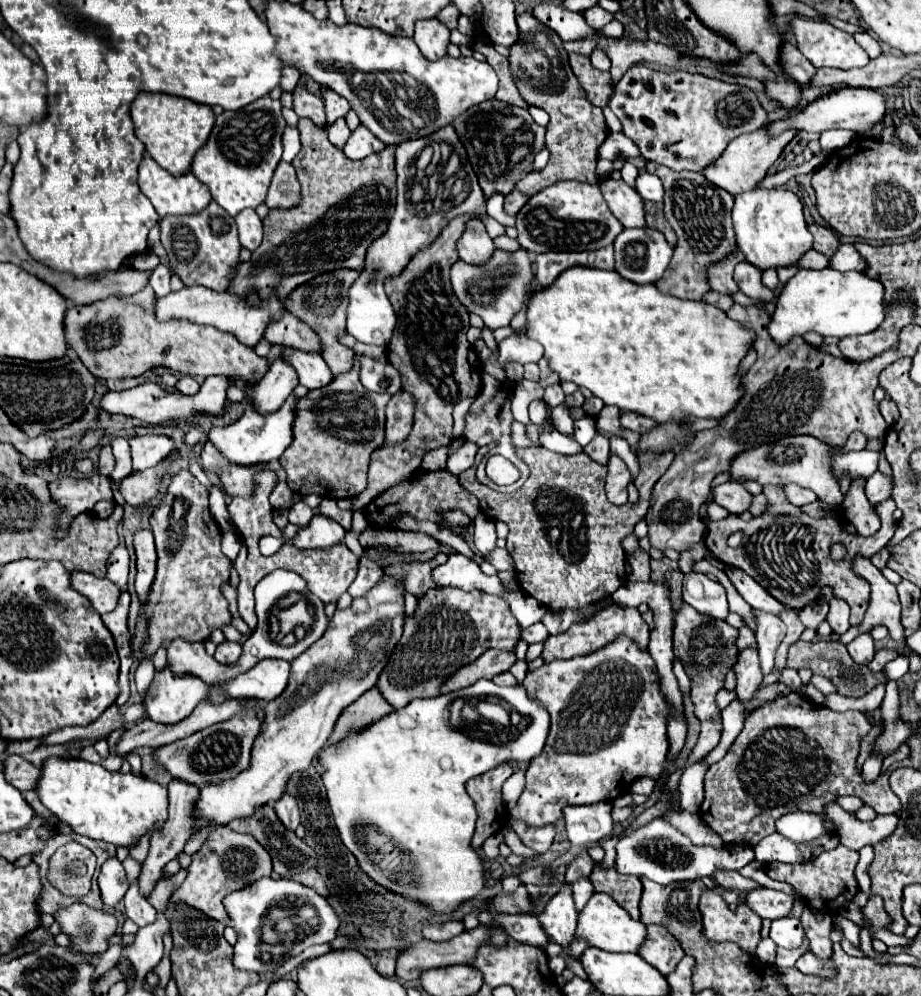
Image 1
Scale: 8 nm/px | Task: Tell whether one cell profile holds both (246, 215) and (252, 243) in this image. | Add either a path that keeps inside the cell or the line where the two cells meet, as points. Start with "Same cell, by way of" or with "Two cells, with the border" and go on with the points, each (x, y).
Same cell, by way of (247, 242)

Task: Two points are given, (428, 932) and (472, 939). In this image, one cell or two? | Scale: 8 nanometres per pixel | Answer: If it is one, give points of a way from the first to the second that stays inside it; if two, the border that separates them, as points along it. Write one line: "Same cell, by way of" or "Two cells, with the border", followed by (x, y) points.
Two cells, with the border (419, 936), (426, 938), (426, 941), (445, 943), (449, 940), (452, 940), (453, 938), (456, 938), (457, 936), (460, 936), (466, 930)

